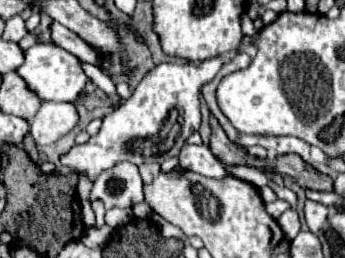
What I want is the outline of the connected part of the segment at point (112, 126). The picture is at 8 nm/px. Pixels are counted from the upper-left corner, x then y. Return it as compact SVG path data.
M214 57L202 67L192 63L160 63L156 65L134 89L132 97L104 117L98 135L90 137L86 145L74 145L68 155L62 157L64 165L74 167L78 173L86 173L90 179L98 177L102 169L116 165L118 161L162 163L170 157L178 157L178 149L186 145L186 139L200 127L200 89L210 81L222 63L228 59Z

